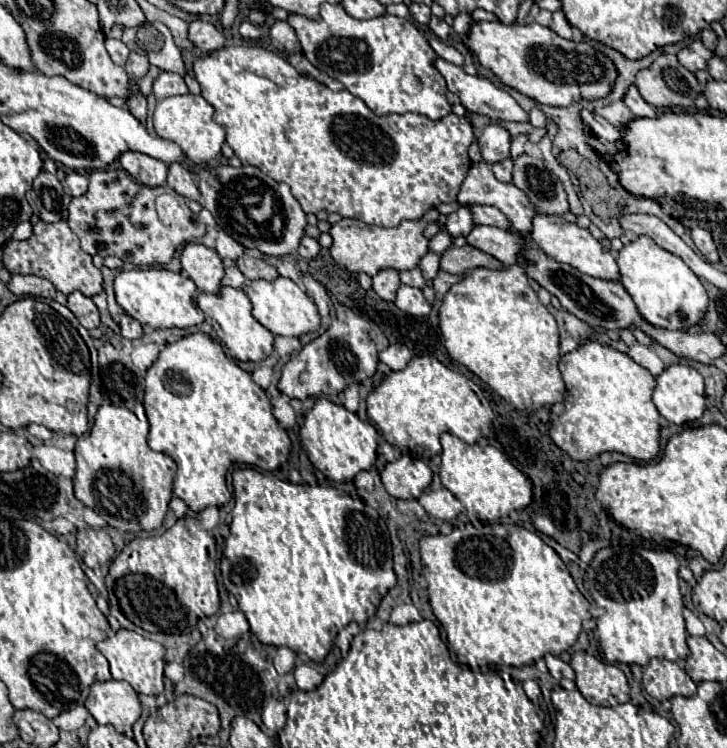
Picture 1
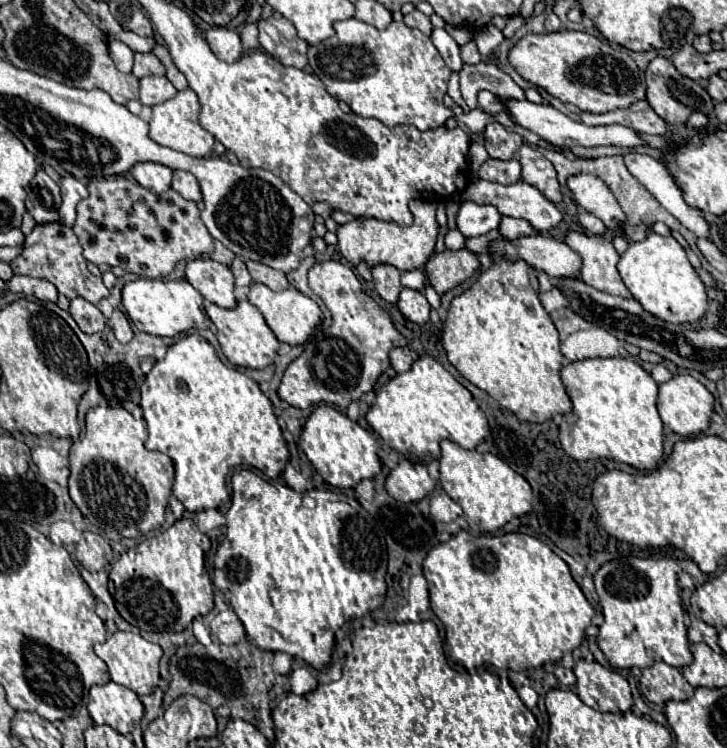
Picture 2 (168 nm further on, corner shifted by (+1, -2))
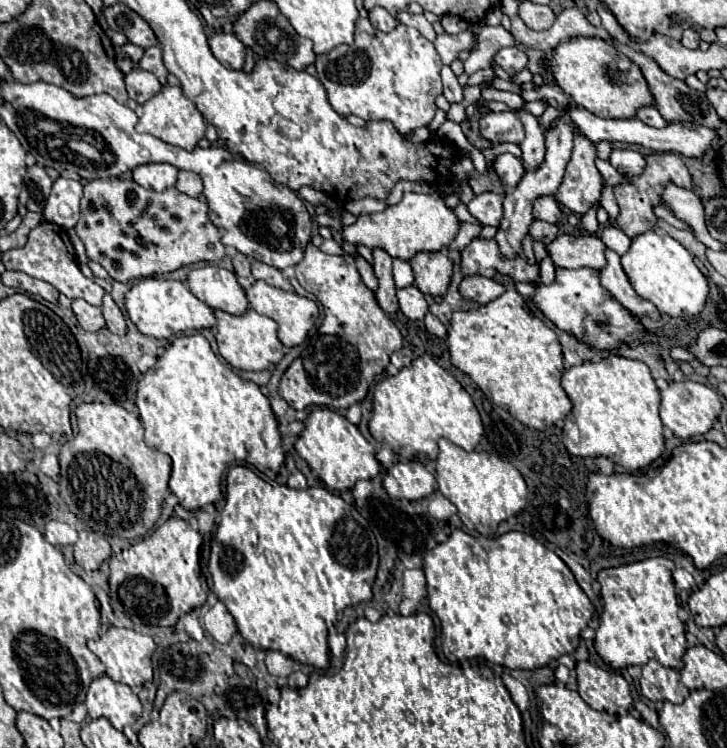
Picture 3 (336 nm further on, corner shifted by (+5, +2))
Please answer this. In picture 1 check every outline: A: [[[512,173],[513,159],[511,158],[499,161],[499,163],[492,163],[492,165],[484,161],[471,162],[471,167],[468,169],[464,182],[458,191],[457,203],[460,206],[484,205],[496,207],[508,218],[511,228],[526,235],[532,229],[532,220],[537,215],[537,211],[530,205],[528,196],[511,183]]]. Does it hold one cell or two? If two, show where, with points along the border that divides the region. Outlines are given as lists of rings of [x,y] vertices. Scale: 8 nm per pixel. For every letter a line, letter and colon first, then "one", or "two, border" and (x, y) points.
A: two, border (490, 165), (491, 172), (499, 180), (510, 183)

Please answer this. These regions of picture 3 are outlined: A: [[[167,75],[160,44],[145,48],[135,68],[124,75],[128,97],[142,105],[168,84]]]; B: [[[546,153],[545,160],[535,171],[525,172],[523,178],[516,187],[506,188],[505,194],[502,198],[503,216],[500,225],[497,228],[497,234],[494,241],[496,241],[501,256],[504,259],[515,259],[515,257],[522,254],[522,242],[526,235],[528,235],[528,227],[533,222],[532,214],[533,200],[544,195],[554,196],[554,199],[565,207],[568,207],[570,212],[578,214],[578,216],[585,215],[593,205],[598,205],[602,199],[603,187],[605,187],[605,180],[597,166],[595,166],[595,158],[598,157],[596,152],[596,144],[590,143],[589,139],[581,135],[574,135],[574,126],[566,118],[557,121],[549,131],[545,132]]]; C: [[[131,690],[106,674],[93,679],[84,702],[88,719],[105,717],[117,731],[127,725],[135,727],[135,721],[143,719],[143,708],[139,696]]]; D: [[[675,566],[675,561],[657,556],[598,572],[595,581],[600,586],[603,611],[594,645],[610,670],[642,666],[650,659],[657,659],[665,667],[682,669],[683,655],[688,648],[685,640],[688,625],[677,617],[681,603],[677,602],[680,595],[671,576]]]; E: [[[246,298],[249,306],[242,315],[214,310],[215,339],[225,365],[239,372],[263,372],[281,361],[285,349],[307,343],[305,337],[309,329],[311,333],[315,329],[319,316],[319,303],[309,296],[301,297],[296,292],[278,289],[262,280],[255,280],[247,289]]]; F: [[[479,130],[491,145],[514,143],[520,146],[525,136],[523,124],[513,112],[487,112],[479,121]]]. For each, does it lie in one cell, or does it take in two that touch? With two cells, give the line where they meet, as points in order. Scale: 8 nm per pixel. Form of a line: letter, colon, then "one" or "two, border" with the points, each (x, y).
A: two, border (136, 66), (150, 72), (163, 85)
B: two, border (576, 136), (573, 139), (570, 158), (554, 195)
C: one
D: one
E: two, border (249, 306), (268, 316), (276, 324), (277, 336), (285, 348)
F: one

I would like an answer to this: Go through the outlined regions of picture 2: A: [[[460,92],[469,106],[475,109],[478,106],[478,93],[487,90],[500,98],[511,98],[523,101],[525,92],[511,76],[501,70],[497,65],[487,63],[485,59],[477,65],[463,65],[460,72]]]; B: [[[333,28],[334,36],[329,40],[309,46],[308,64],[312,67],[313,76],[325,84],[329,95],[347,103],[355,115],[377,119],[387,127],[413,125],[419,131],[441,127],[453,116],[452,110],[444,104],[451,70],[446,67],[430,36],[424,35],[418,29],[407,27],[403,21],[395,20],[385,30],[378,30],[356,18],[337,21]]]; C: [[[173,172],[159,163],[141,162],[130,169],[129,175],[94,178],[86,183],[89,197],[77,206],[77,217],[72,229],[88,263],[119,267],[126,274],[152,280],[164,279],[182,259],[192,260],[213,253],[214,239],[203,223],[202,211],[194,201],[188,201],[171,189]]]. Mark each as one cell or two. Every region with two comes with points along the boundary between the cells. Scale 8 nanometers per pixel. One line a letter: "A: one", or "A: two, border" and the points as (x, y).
A: one
B: one
C: two, border (128, 176), (136, 180), (144, 188), (155, 193), (170, 189)

